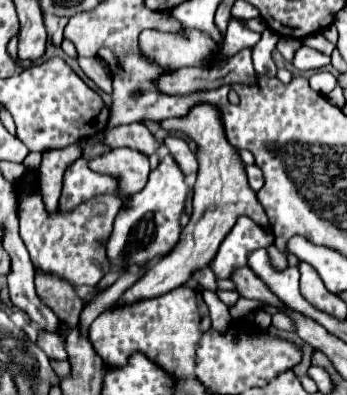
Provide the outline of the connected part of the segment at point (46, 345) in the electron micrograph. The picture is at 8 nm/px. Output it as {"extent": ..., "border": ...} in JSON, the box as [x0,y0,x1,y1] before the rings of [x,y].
{"extent":[37,322,69,360],"border":[[[61,322],[59,330],[55,330],[55,332],[39,332],[39,338],[37,338],[39,348],[49,358],[67,360],[67,352],[65,352],[65,334],[67,334],[67,330],[69,330],[69,326],[65,322]]]}

